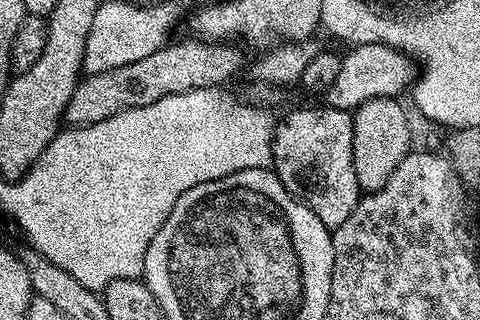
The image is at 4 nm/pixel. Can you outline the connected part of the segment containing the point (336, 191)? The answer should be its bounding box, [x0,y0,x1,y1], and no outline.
[271,104,361,232]

